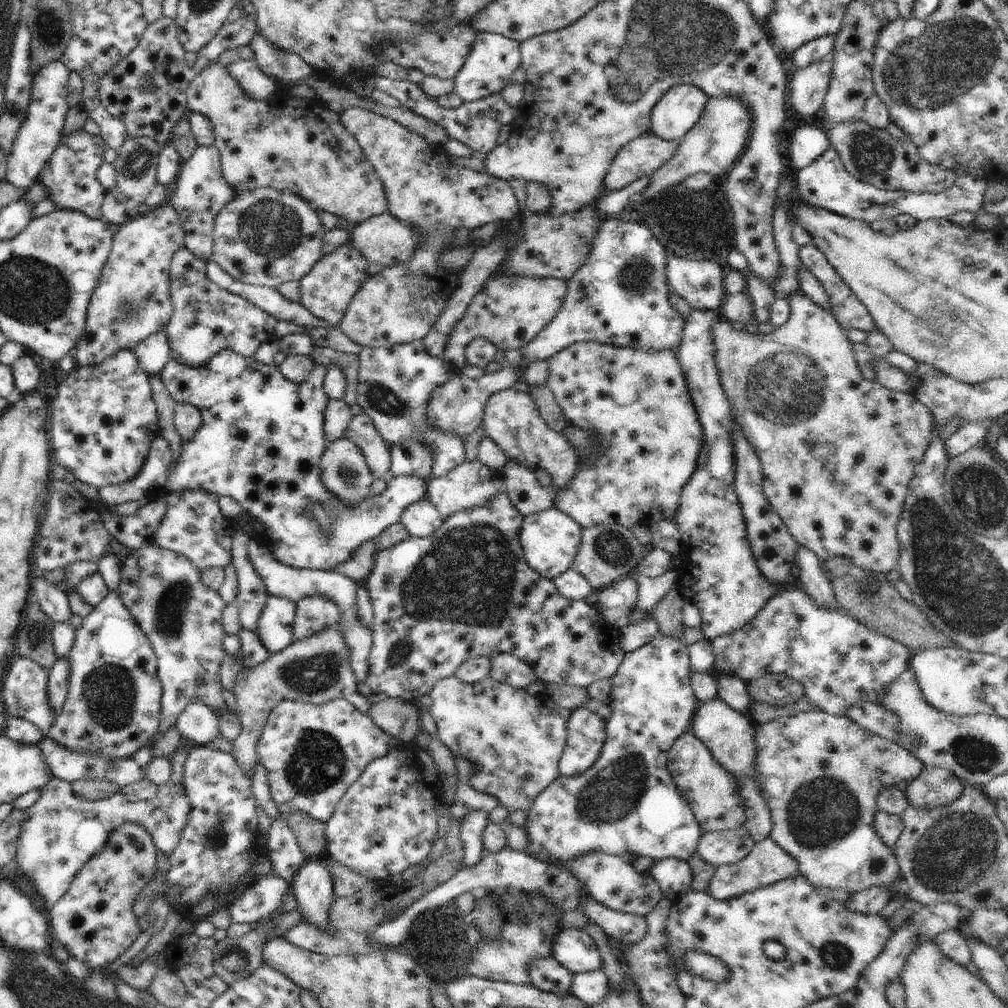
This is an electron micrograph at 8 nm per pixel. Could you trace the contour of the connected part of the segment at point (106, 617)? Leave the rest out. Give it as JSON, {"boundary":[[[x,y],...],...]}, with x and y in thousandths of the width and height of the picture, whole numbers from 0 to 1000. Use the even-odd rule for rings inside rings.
{"boundary":[[[119,586],[108,587],[107,591],[82,613],[81,620],[74,625],[67,657],[69,683],[60,708],[45,729],[46,734],[50,732],[65,744],[87,746],[91,750],[101,750],[113,756],[119,752],[129,752],[157,728],[162,683],[156,668],[156,651],[145,629],[121,599]]]}

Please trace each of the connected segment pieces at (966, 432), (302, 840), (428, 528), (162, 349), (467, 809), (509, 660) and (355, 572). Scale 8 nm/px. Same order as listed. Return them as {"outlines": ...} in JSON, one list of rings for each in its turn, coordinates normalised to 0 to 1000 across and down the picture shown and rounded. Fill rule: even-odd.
{"outlines":[[[[974,417],[974,419],[962,419],[958,423],[952,424],[946,429],[940,437],[937,438],[940,456],[944,456],[947,452],[958,448],[966,441],[973,441],[976,438],[980,427],[984,423],[984,417]]],[[[292,806],[284,811],[288,823],[296,832],[300,845],[305,850],[323,850],[323,818],[304,806]]],[[[421,492],[407,500],[403,506],[399,506],[396,517],[406,531],[423,534],[431,530],[441,516],[428,496]]],[[[159,327],[142,335],[141,339],[134,345],[135,355],[139,361],[139,367],[147,373],[160,373],[161,367],[169,359],[169,342],[165,327]]],[[[456,776],[451,788],[451,795],[447,800],[447,807],[450,813],[458,815],[458,812],[468,808],[470,804],[478,804],[478,808],[486,808],[494,799],[496,796],[489,790],[470,784],[464,776],[460,776],[460,778]]],[[[506,648],[494,649],[488,654],[485,672],[517,684],[524,683],[532,675],[530,665],[517,653]]],[[[365,536],[355,544],[351,546],[351,550],[347,552],[347,556],[343,556],[341,560],[335,560],[333,563],[329,563],[329,566],[347,573],[356,579],[361,579],[363,574],[369,569],[369,563],[371,563],[371,552],[376,547],[373,536]]]]}

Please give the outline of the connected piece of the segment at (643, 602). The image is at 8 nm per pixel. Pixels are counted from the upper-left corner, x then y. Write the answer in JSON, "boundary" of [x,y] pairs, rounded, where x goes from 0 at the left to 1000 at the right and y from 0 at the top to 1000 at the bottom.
{"boundary":[[[670,563],[661,565],[659,569],[652,572],[642,572],[633,567],[627,571],[633,577],[633,593],[630,603],[643,606],[647,606],[663,587],[671,583],[674,575],[674,568]]]}

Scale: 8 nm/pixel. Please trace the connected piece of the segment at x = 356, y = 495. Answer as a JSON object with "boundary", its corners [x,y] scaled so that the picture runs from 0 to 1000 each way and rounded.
{"boundary":[[[339,433],[328,438],[319,449],[316,461],[319,466],[317,470],[319,482],[323,482],[323,486],[331,490],[331,494],[341,496],[345,502],[351,502],[367,492],[369,478],[372,474],[363,460],[359,446],[351,440],[350,437]]]}

